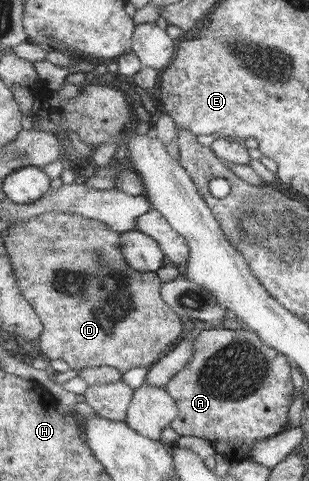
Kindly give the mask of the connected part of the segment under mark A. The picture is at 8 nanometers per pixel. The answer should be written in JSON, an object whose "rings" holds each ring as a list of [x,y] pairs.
{"rings":[[[203,326],[195,332],[195,354],[181,372],[171,378],[165,387],[179,407],[177,418],[171,427],[183,436],[197,436],[209,440],[215,450],[231,463],[249,460],[259,440],[267,440],[289,429],[289,408],[293,404],[293,380],[290,358],[263,342],[257,332],[227,330]]]}

